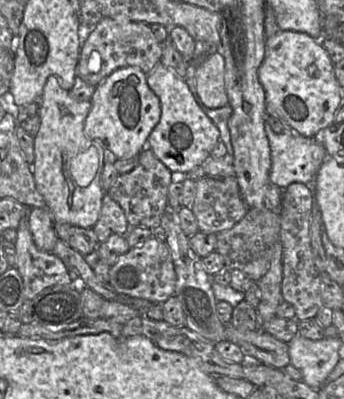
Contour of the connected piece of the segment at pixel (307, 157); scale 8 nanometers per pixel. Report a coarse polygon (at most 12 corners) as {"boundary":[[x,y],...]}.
{"boundary":[[264,124],[270,183],[313,188],[328,157],[320,138]]}

